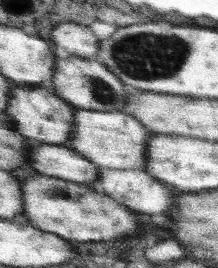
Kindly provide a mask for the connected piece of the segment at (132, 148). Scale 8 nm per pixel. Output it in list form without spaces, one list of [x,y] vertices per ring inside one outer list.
[[[78,109],[72,139],[67,147],[81,153],[100,168],[137,169],[145,171],[148,164],[148,143],[155,133],[135,117],[118,111],[98,112]]]

